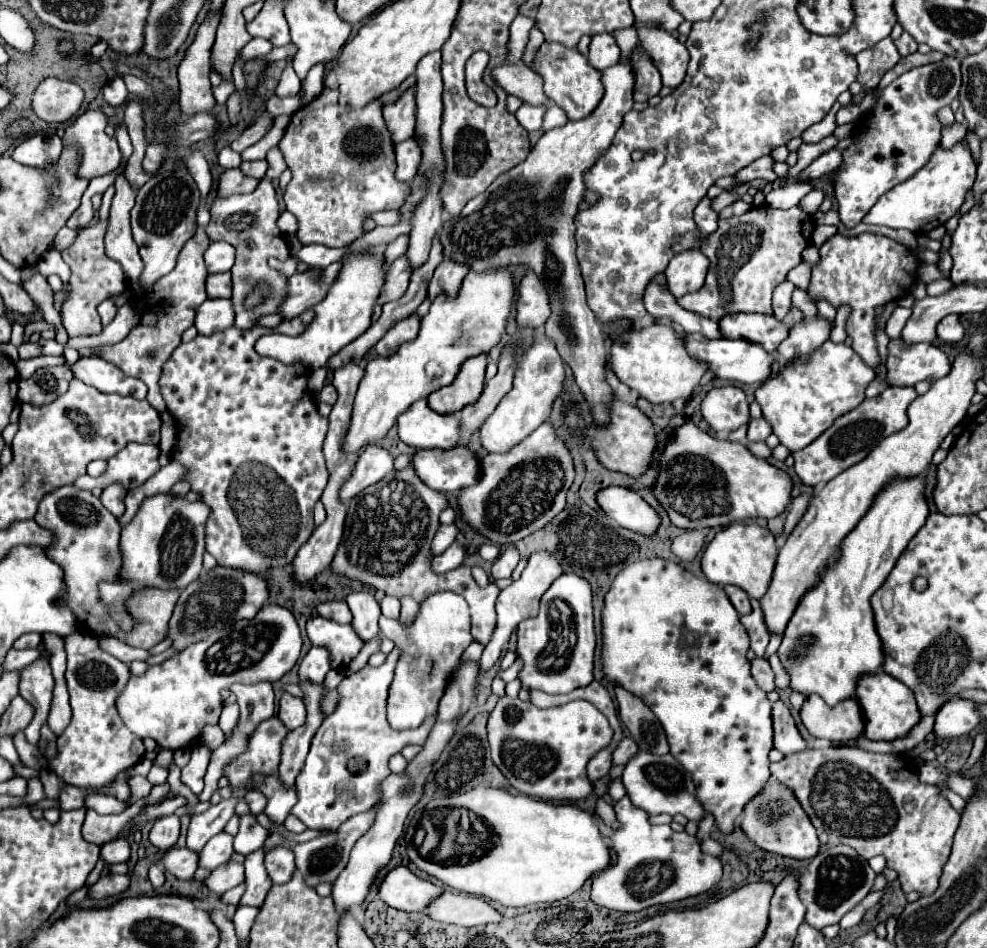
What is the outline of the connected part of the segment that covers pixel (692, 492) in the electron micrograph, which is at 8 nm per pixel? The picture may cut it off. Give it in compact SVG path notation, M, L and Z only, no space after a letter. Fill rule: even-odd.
M692 421L684 423L682 427L676 427L676 433L672 435L672 439L668 441L668 445L660 455L660 473L652 487L654 497L666 509L672 525L680 529L722 527L734 521L744 521L754 517L772 519L786 509L790 501L790 491L792 491L792 481L786 471L770 465L766 459L752 455L750 449L742 443L732 443L708 435Z

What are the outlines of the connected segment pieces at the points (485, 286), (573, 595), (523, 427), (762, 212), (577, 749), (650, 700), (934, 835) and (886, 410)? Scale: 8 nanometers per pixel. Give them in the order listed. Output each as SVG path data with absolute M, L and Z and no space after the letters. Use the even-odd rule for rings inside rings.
M486 269L486 271L468 271L468 275L462 281L460 291L456 293L456 297L448 297L446 293L440 293L440 297L436 297L430 305L428 315L422 317L420 321L420 333L414 341L406 341L402 343L394 353L390 353L388 357L374 357L368 361L366 365L366 373L364 379L360 381L360 389L356 393L356 401L354 401L354 411L352 411L352 421L350 421L350 429L346 433L344 439L344 453L358 453L360 449L364 449L366 445L378 443L382 441L388 431L396 425L396 419L400 413L408 411L408 407L418 401L428 397L432 391L450 385L456 375L460 373L460 365L476 355L488 355L492 347L496 347L504 333L506 333L506 323L508 317L512 313L516 301L516 285L514 285L514 273L510 269Z
M564 573L560 575L550 589L542 595L540 601L540 613L534 619L522 621L518 625L518 659L522 661L522 669L518 673L518 679L522 681L522 687L532 691L540 689L544 693L570 693L572 689L586 687L594 677L594 647L596 647L596 635L594 635L594 623L592 623L592 589L590 583L584 581L584 577L576 577L576 573Z
M536 331L534 345L526 351L522 357L516 375L514 375L514 387L502 397L496 411L486 419L486 423L480 429L480 441L482 447L488 453L506 453L512 449L512 445L518 445L528 433L538 429L550 415L552 401L558 397L564 381L564 365L562 359L554 347L554 343L540 331Z
M770 205L764 207L752 207L748 213L740 217L730 217L730 219L720 219L718 229L708 235L708 239L702 245L702 253L710 259L710 271L706 277L706 283L700 291L684 295L678 299L678 303L694 313L700 313L712 321L720 321L728 313L760 313L760 315L772 315L772 291L776 285L780 285L788 271L796 267L802 259L800 253L812 243L812 233L814 233L814 221L812 215L804 213L798 205L780 211L780 209L770 209Z
M504 695L488 717L492 761L514 789L544 801L576 803L590 797L592 783L586 775L586 763L610 739L612 729L606 717L588 701L570 701L562 707L540 709Z
M646 559L646 561L636 561L632 565L628 565L626 569L622 569L616 579L610 585L610 591L604 597L604 611L602 611L602 671L606 675L606 679L616 687L624 687L628 689L632 695L640 697L650 709L652 713L658 717L658 721L662 723L666 735L668 735L668 743L670 743L670 753L672 757L676 757L676 761L680 761L680 765L692 775L692 783L696 785L696 799L702 803L704 813L712 815L716 821L716 829L720 829L722 833L732 833L734 831L734 821L736 817L742 813L744 805L760 793L760 789L764 787L764 783L770 777L770 761L768 761L768 753L774 749L772 745L772 703L768 701L766 693L756 685L752 673L750 673L750 661L746 657L748 649L750 649L750 641L748 641L748 633L744 633L744 627L740 625L740 615L736 613L734 605L728 601L728 595L724 593L722 587L696 577L694 573L690 573L688 569L684 569L682 565L674 563L674 561L666 561L666 559Z
M858 747L808 749L786 755L780 763L774 763L772 777L776 777L780 783L788 785L794 791L796 799L802 803L816 829L824 829L838 843L854 847L864 859L884 855L886 867L898 873L898 881L904 893L934 893L942 875L942 867L950 855L952 839L961 816L954 807L950 807L948 799L940 793L938 787L926 785L918 779L912 757L902 753L872 753Z
M886 387L886 391L874 399L864 399L854 411L840 417L840 421L834 421L834 425L822 433L812 445L796 451L794 457L794 471L800 477L800 481L808 487L822 487L836 475L840 475L844 469L856 465L862 461L884 437L904 429L908 425L906 409L916 399L914 387Z

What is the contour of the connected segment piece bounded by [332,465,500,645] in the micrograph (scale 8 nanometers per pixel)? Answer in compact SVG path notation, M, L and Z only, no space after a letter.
M408 465L402 471L392 471L376 485L364 489L348 503L344 535L332 561L332 569L350 579L382 589L386 595L412 595L418 603L438 591L454 591L462 595L472 611L472 637L488 645L492 629L496 627L494 603L500 595L498 587L478 587L472 579L470 567L460 565L454 571L436 575L430 571L430 541L440 525L438 515L448 507L442 493L426 487Z

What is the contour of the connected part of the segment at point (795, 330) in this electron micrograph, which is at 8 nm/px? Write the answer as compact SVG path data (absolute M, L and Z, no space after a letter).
M814 317L812 321L798 321L796 325L790 327L788 337L780 343L778 347L778 357L780 363L788 363L800 355L808 355L814 349L818 349L832 331L832 323L824 317Z

